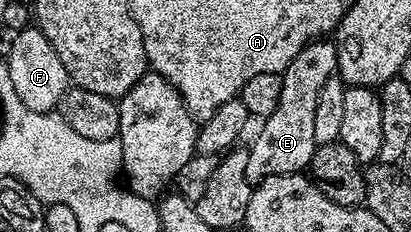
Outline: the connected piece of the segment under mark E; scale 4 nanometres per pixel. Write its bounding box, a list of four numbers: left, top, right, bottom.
[245,40,336,184]

